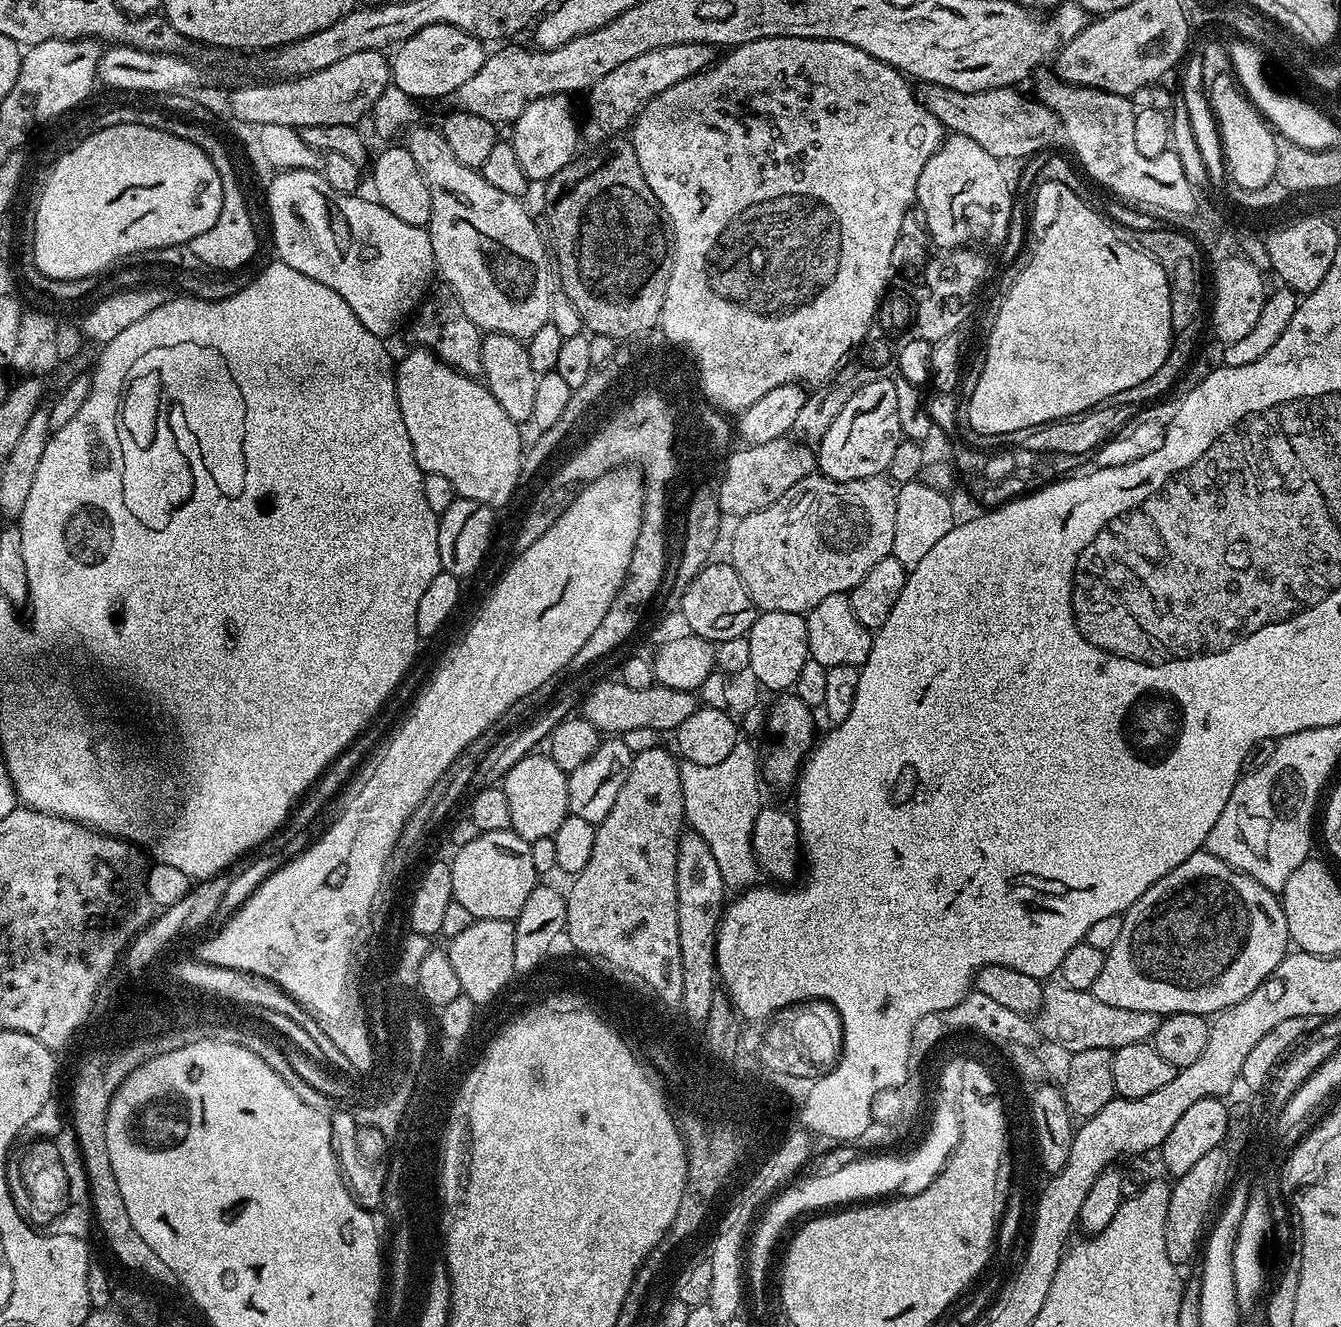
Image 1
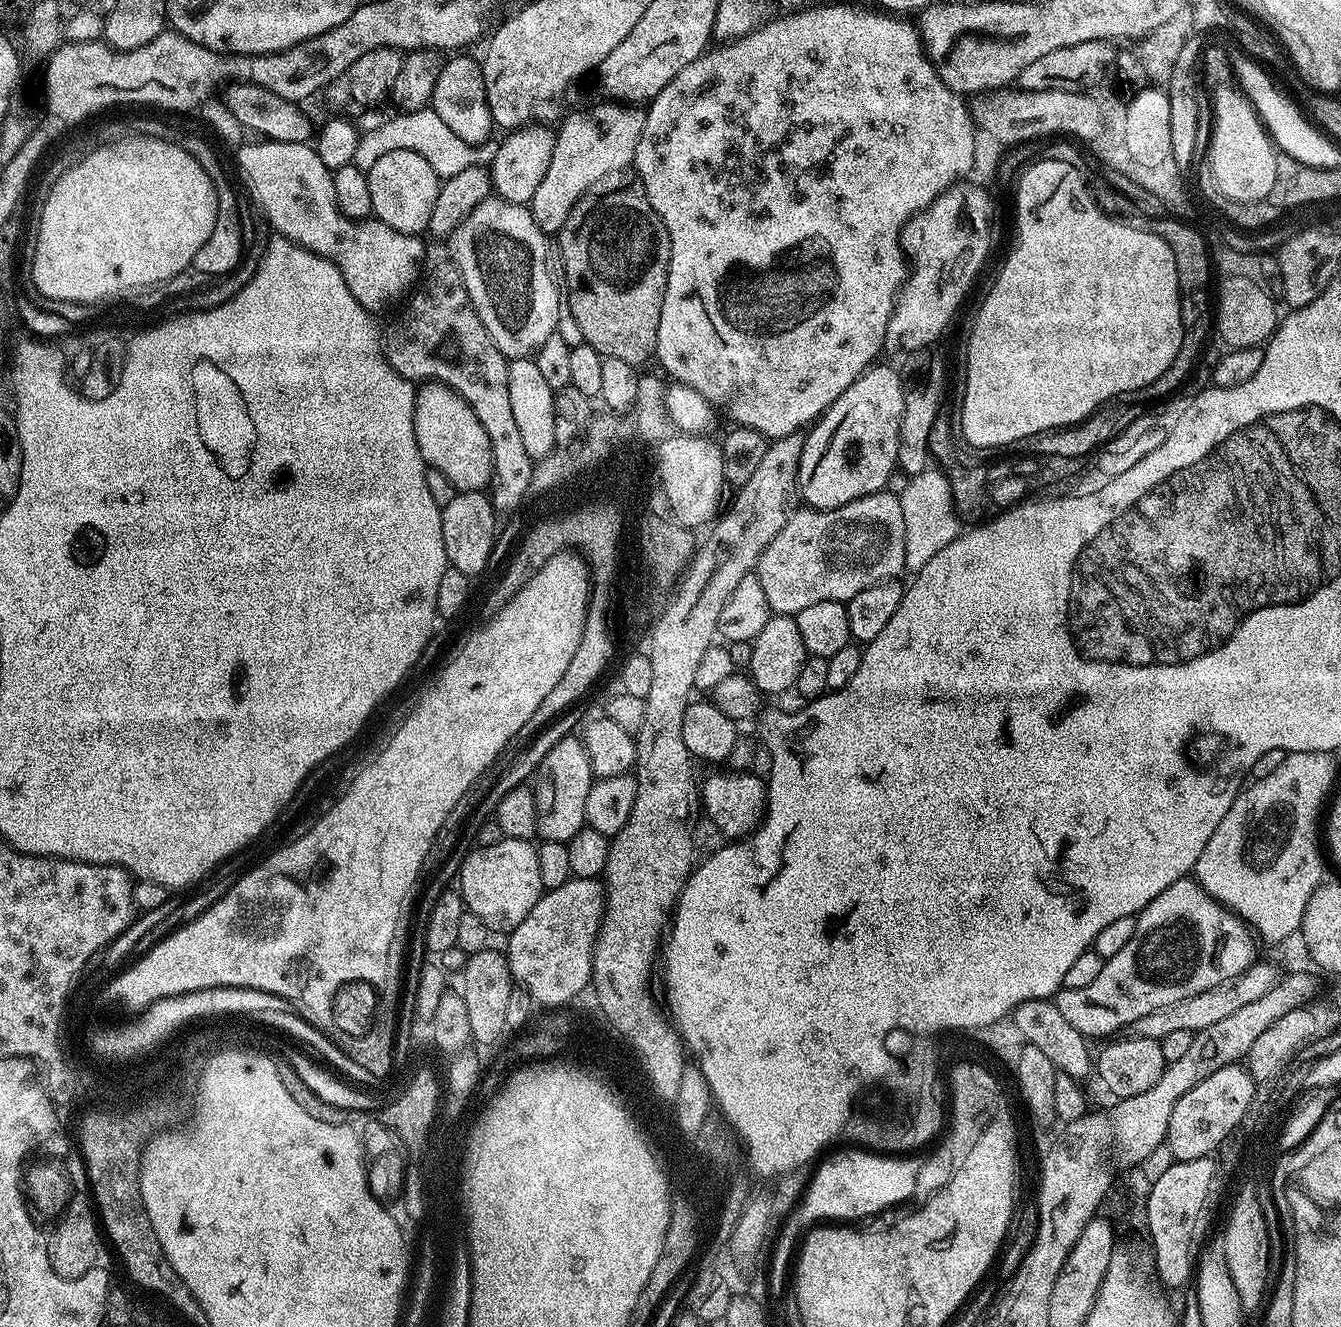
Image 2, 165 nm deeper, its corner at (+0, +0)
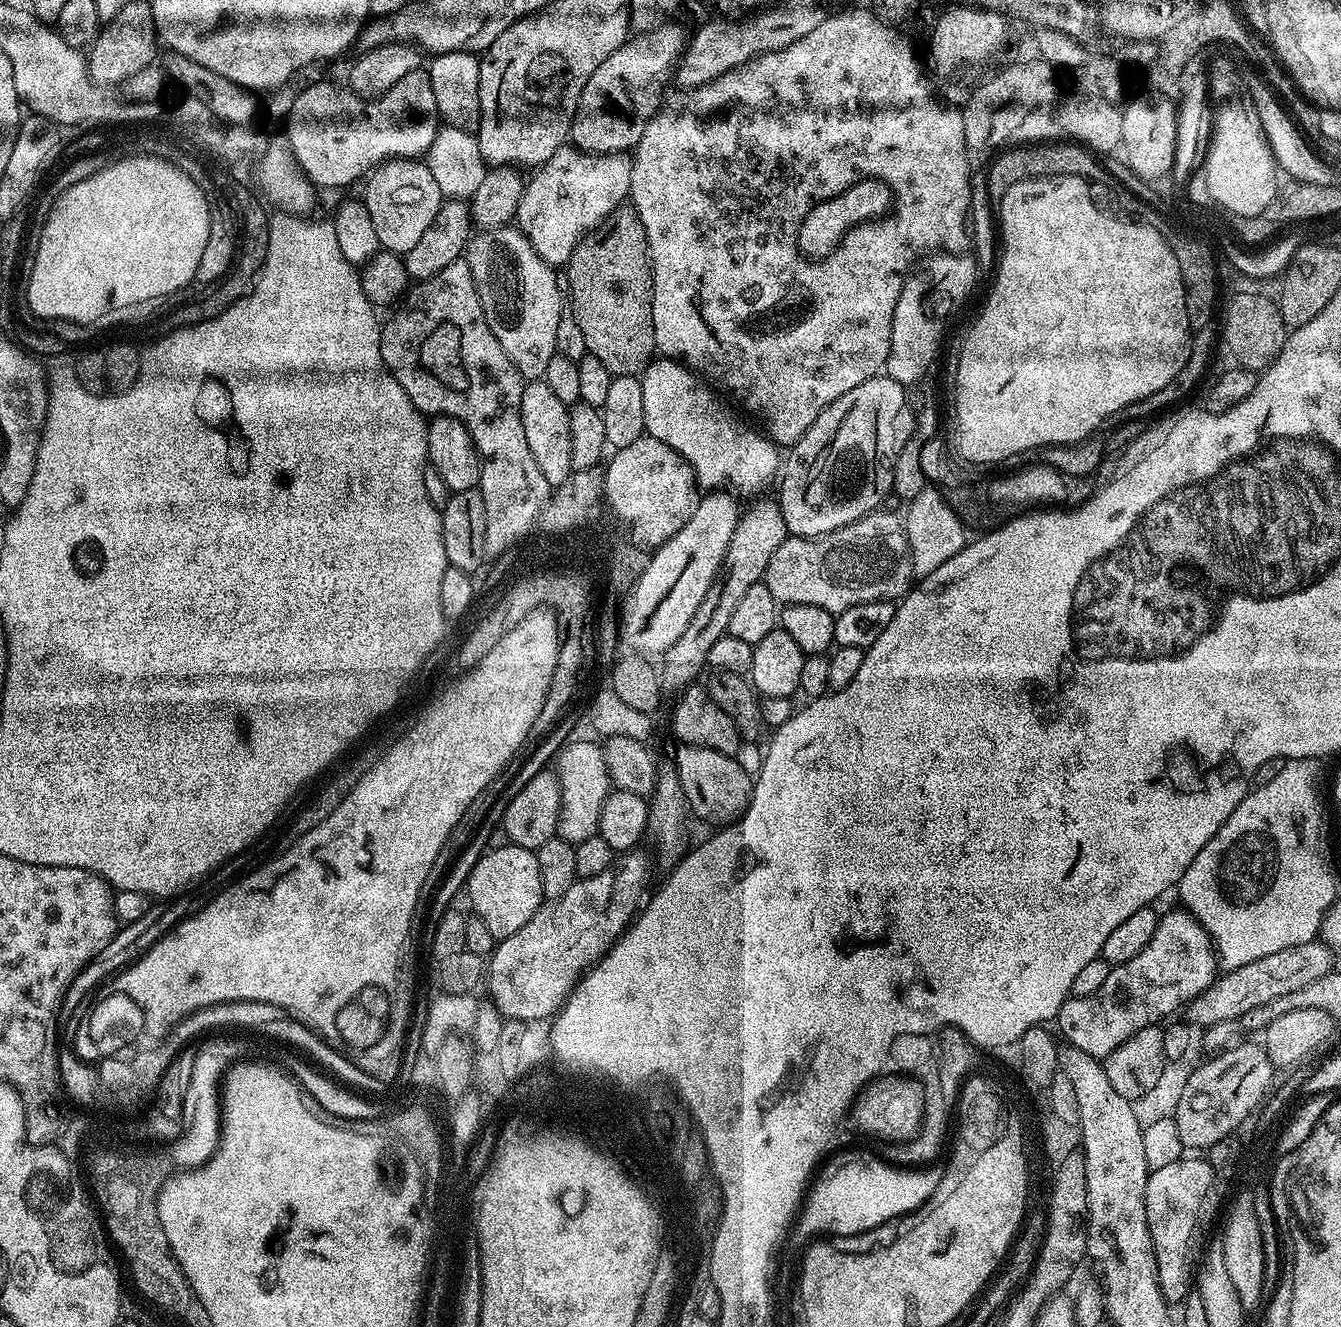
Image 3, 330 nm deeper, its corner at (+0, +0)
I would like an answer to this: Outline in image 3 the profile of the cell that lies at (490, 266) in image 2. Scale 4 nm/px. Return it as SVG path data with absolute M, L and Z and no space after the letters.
M515 226L490 228L479 231L469 239L466 259L474 274L474 286L478 290L478 298L482 302L482 310L486 314L486 322L490 330L494 330L494 338L506 350L506 354L514 362L514 366L525 381L541 379L546 374L546 365L550 358L558 353L558 318L562 301L562 284L556 281L553 265L547 264L530 246L530 242Z

